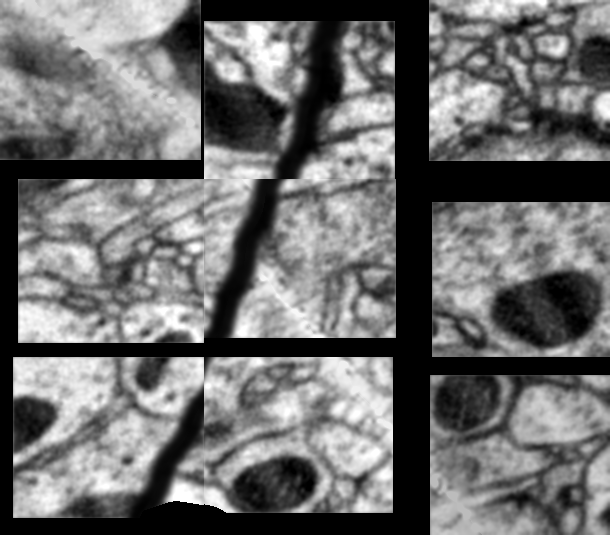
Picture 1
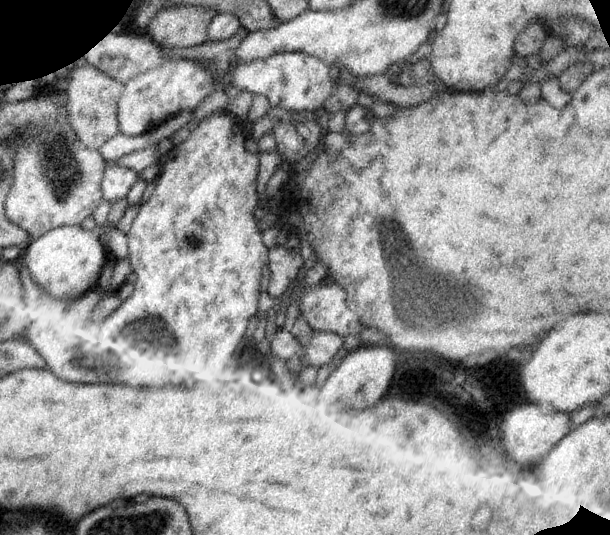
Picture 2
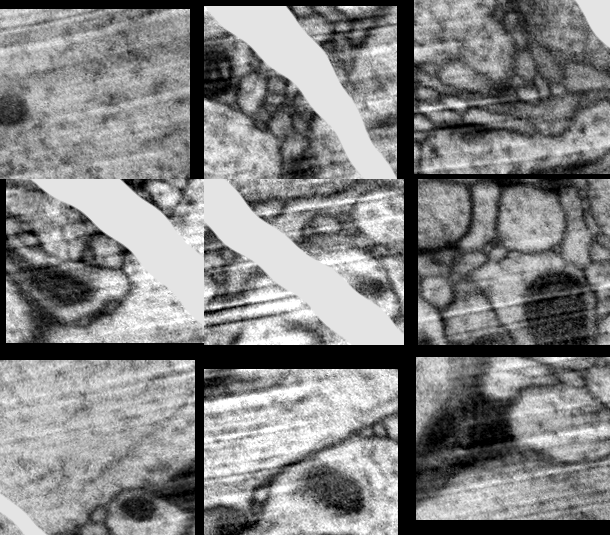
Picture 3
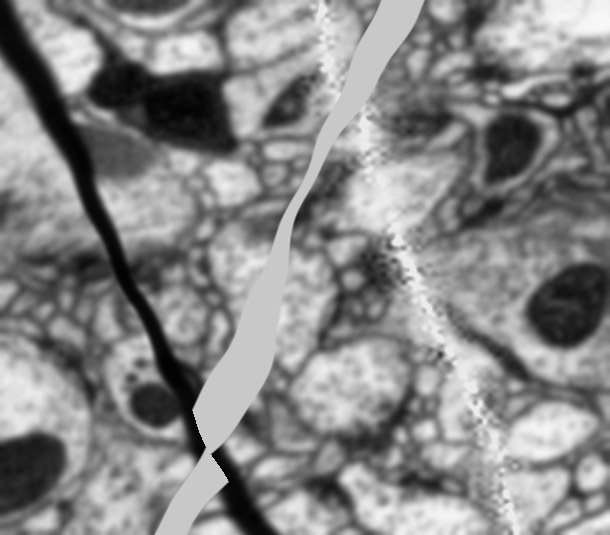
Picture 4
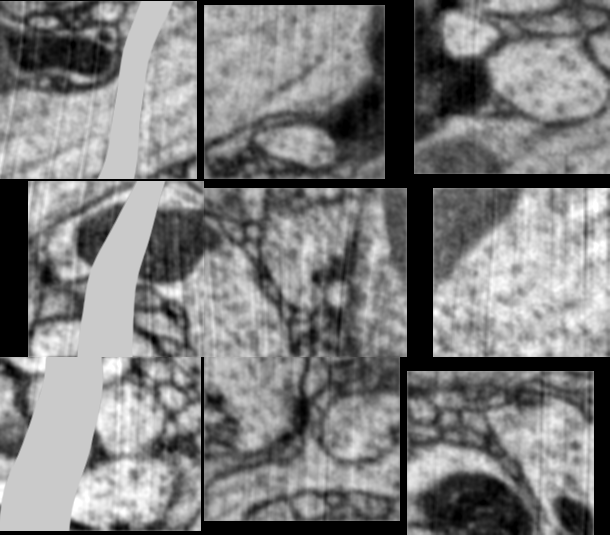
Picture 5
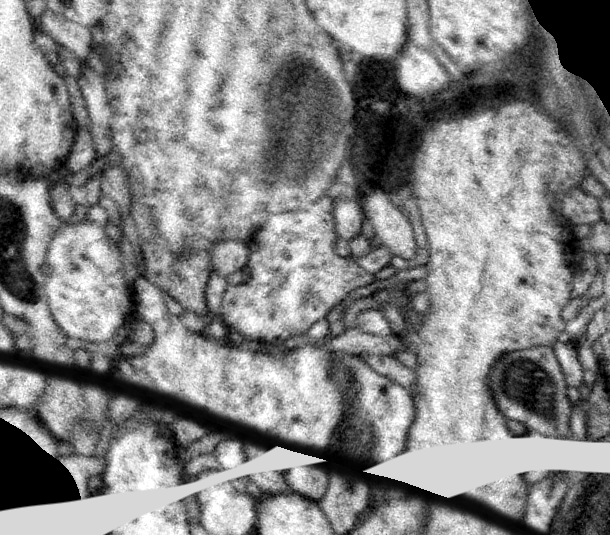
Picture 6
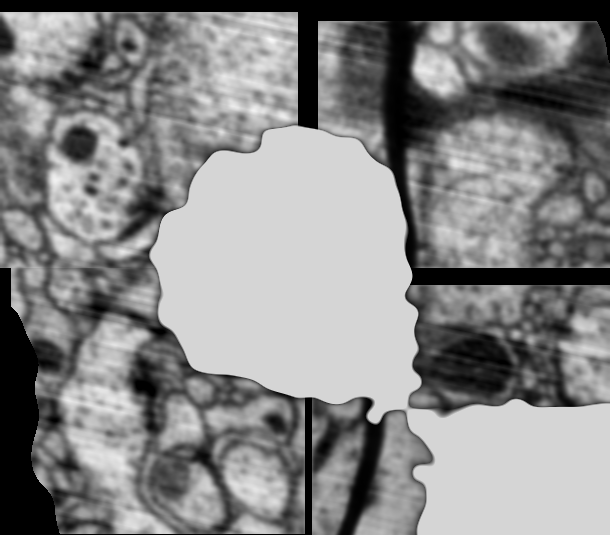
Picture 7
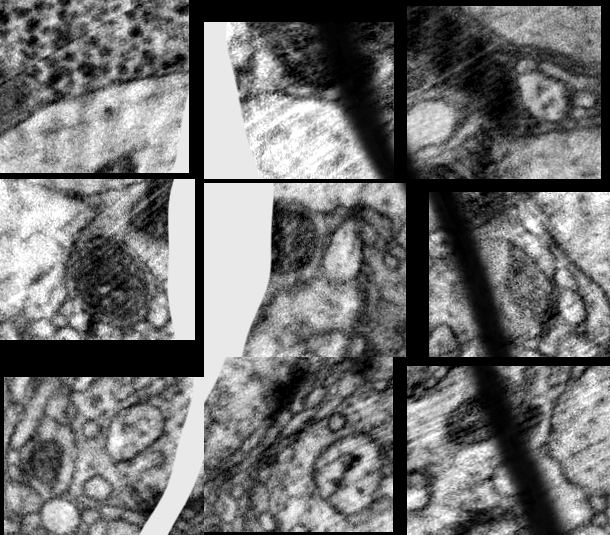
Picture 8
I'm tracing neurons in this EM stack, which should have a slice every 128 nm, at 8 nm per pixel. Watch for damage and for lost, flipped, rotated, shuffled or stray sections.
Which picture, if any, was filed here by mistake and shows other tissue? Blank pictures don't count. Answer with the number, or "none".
8

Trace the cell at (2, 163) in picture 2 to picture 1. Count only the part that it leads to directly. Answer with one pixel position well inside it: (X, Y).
(494, 460)

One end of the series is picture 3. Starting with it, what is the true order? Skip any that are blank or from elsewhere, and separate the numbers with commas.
3, 2, 5, 6, 7, 4, 1

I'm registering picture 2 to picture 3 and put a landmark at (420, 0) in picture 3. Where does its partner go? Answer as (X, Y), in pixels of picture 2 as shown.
(175, 260)

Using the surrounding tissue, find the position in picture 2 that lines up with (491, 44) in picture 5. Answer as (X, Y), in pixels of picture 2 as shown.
(541, 418)

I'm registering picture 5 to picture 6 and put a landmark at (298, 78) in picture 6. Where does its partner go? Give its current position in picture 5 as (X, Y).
(497, 156)

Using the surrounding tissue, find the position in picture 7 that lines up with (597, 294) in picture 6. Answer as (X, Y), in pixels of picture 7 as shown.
(571, 297)

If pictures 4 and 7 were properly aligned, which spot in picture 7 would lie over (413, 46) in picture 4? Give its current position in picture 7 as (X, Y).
(544, 250)

